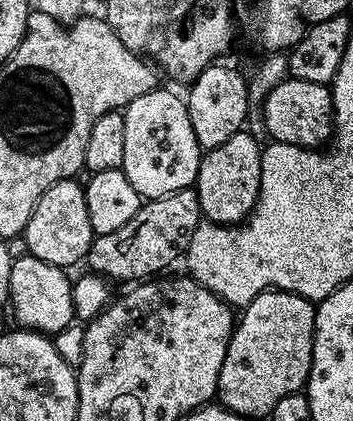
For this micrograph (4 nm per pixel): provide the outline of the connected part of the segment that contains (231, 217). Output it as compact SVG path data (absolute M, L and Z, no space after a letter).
M240 129L217 148L206 150L201 156L195 190L199 197L202 216L208 222L237 225L253 214L253 207L257 204L257 194L261 188L261 153L263 147L262 144L257 144L255 136L248 135L246 131L245 129Z

